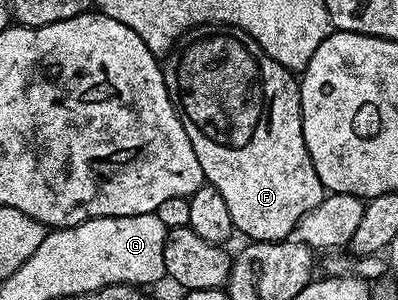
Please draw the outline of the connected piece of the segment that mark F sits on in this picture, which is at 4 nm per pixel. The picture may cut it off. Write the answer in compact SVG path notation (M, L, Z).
M205 25L196 32L197 39L192 39L192 34L181 36L173 50L168 52L163 59L165 84L169 90L169 96L173 102L173 108L177 110L177 116L181 119L183 129L187 129L187 137L195 149L195 157L199 157L199 165L205 174L205 182L210 187L219 189L223 201L227 201L227 209L231 213L231 221L238 232L246 235L246 240L255 243L280 243L288 240L296 232L299 221L319 201L323 201L327 194L324 185L319 181L319 173L315 173L315 165L307 153L307 145L303 141L303 121L301 120L301 89L294 72L289 71L279 61L275 61L265 50L255 42L246 31L228 25Z

